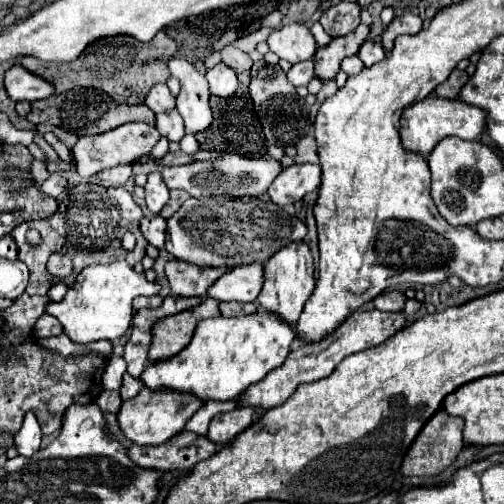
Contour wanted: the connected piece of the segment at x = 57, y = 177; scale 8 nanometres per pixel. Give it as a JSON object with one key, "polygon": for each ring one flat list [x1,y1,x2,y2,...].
{"polygon":[[55,172,55,174,51,174,51,176,43,182,41,192,43,192,45,196,49,196,49,198,59,198,59,196,65,192,65,188,67,188,67,180,65,180,59,172]]}

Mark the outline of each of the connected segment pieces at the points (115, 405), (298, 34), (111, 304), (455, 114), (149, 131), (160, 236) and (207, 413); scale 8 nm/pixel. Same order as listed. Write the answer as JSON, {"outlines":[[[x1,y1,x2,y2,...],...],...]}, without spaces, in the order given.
{"outlines":[[[103,390,103,394,101,394,95,402,97,402,97,406,99,406,103,412,113,412,113,414,117,414,117,410,121,408,119,390]],[[285,24,269,34,267,44,271,52,291,64,313,58,317,50,317,42,307,24]],[[115,260,105,266,87,266,77,276,75,284,69,288,61,302,51,302,47,314,55,316,61,326,63,334,77,344,89,344,101,338,115,340,129,332,133,320,131,300,135,296,151,296,159,294,159,284,147,282,145,274,135,272,125,260]],[[427,96,425,100,409,106,403,116,401,116,401,142,403,146,413,152,413,154,421,154,421,156,429,156,431,150,435,148,435,144,441,138,447,136,457,136,461,140,477,140,481,136,481,132,485,130,485,112,481,108,473,108,461,100,447,100,447,98,437,98,437,96]],[[129,122,129,124,123,124,121,128,113,128,109,132,97,134,97,136,81,136,71,150,73,152,73,170,81,178,91,178,105,168,113,168,117,164,131,164,131,162,143,158,145,154,149,154,159,138,161,136,159,136,157,128,149,126,145,122]],[[147,214,143,220,141,220,141,232,143,232,143,236,147,238,147,242,151,244,151,246,155,246,155,248,163,248,165,246,165,220,163,220,163,216,159,216,159,214,155,214,155,216,151,216,151,214]],[[209,400,209,402,205,402,205,404,193,414,193,418,185,424,183,430,193,430,193,432,205,436,211,418,213,418,217,412,227,412,227,410,235,410,235,408,237,408,237,400,229,400,229,402]]]}

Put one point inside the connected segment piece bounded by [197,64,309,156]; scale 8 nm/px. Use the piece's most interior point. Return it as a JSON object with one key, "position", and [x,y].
{"position":[277,115]}

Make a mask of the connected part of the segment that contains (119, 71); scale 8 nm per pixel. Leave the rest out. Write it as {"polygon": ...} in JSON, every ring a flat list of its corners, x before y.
{"polygon":[[161,30,149,44,141,44,139,40,131,36,115,36,115,38,105,38,95,44,89,44,89,48,69,64,57,64,57,62,39,62,37,58,23,56,19,58,19,64,29,70,31,74,47,80,49,84,55,86,55,94,67,92,75,86,91,86,97,90,107,92,117,104,141,104,153,84,167,82,169,68,167,60,171,60,177,52,175,42]]}

